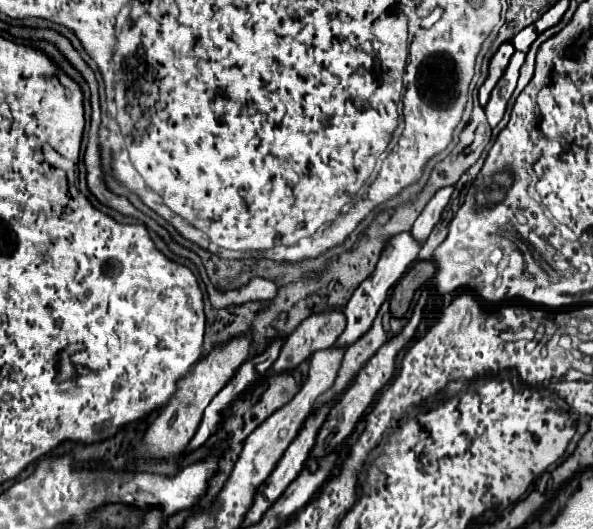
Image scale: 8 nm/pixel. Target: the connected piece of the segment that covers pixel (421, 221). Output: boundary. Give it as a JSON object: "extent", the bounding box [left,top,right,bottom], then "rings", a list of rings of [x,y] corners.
{"extent":[412,186,454,242],"rings":[[[444,186],[444,188],[440,188],[440,190],[432,196],[432,200],[426,204],[426,208],[424,208],[422,214],[418,216],[418,220],[414,222],[412,234],[414,234],[420,242],[426,240],[426,236],[432,232],[432,228],[434,228],[436,222],[440,220],[446,204],[450,202],[452,192],[454,192],[454,186]]]}

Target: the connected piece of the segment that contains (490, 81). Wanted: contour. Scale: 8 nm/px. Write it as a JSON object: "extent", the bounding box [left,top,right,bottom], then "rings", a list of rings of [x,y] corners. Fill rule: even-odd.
{"extent":[480,42,514,106],"rings":[[[504,42],[504,44],[498,48],[498,52],[492,56],[490,66],[488,66],[488,78],[486,78],[484,84],[480,86],[480,104],[482,104],[482,106],[486,106],[488,96],[490,96],[492,88],[496,86],[496,82],[500,80],[504,68],[508,66],[508,60],[510,60],[512,54],[514,54],[514,46],[512,46],[512,42]]]}

